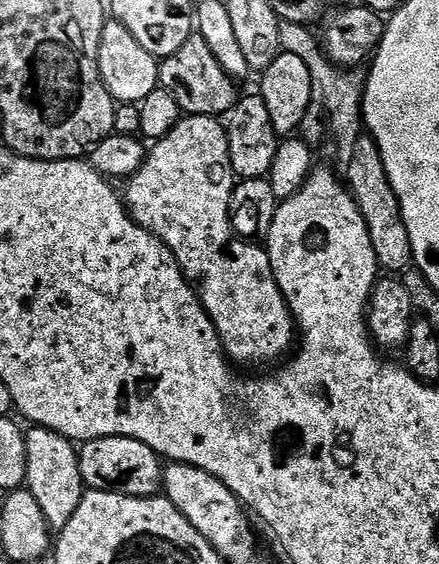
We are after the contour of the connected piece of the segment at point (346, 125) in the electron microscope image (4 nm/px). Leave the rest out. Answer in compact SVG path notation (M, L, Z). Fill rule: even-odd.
M279 22L279 48L289 55L297 55L305 67L309 67L309 83L311 84L311 102L305 111L305 119L301 126L302 136L312 146L318 146L318 141L326 140L335 149L340 166L346 167L352 162L353 151L357 139L364 132L363 123L363 86L367 83L368 70L355 69L346 73L338 69L329 58L323 54L317 38L306 25Z

